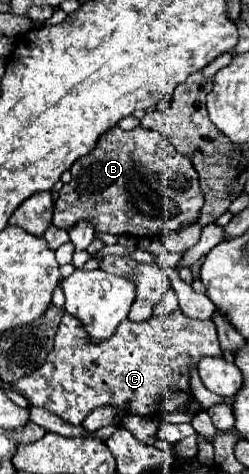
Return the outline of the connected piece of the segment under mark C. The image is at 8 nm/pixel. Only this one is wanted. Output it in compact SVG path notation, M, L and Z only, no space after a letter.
M180 309L166 317L152 317L150 321L142 323L130 323L128 319L120 323L118 333L114 333L106 343L86 343L86 333L82 331L82 325L72 317L64 315L58 327L58 333L54 337L54 349L48 353L46 363L36 369L34 373L22 377L16 385L16 389L30 401L34 407L44 407L50 413L60 415L64 421L72 425L80 425L88 413L92 413L96 407L102 405L116 405L122 409L128 409L132 415L150 417L154 413L172 413L184 405L188 405L194 395L190 387L190 369L196 367L198 359L206 355L222 355L216 325L208 321L196 321L186 315L182 315Z

